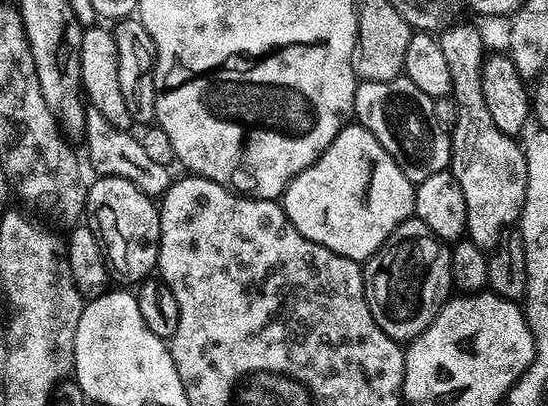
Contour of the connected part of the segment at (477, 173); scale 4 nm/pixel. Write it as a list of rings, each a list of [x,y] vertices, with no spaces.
[[[462,20],[456,21],[454,24],[446,27],[438,35],[439,43],[441,44],[441,52],[445,52],[445,61],[449,64],[449,76],[453,76],[453,84],[451,85],[450,97],[455,98],[455,130],[450,131],[451,135],[451,164],[450,172],[452,176],[457,180],[457,184],[461,184],[461,192],[465,192],[465,212],[467,213],[467,233],[466,237],[473,244],[477,244],[477,248],[481,248],[485,252],[490,252],[503,241],[505,235],[512,229],[511,226],[520,221],[523,217],[523,205],[525,204],[525,192],[527,191],[529,185],[529,163],[527,160],[527,155],[525,153],[524,147],[519,146],[514,137],[505,132],[501,132],[501,128],[497,128],[497,124],[493,124],[493,116],[489,116],[489,108],[485,108],[485,95],[481,93],[481,68],[483,67],[483,60],[485,57],[485,49],[483,50],[483,38],[479,35],[479,30],[475,26],[470,26],[467,22],[462,22]]]

